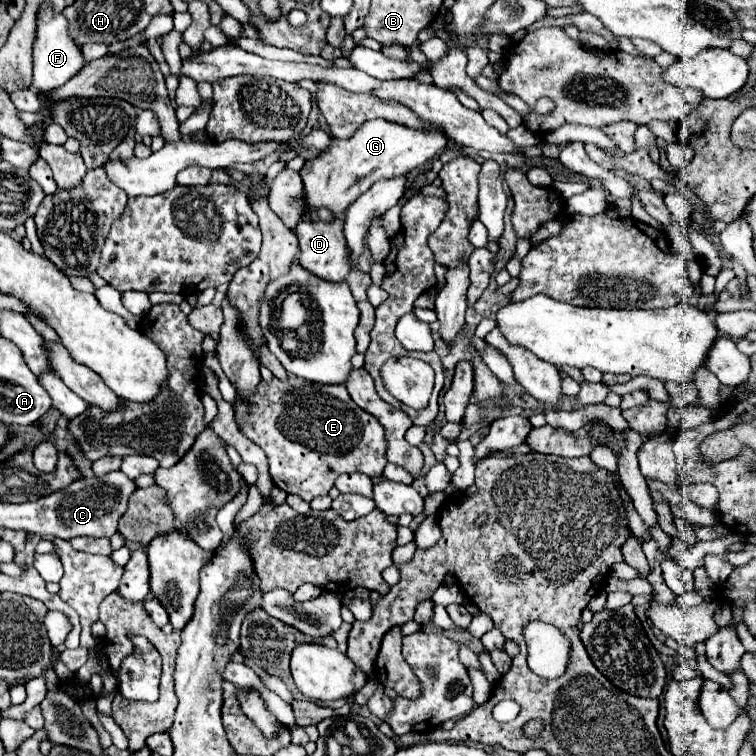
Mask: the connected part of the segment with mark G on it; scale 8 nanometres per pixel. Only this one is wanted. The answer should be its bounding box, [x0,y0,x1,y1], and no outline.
[299,120,447,220]

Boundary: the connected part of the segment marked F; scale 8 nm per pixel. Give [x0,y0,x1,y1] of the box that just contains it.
[31,2,83,94]

